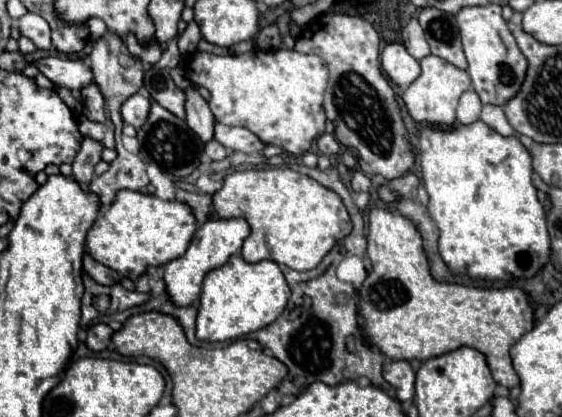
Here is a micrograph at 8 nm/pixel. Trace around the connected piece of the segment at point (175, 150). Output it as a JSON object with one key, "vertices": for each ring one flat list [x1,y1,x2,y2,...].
{"vertices":[[152,102,148,120,138,130,138,140,142,142,140,156,146,162,156,164,164,174,174,176,174,178,184,178,184,176,192,174,196,170,196,166,200,164,200,154,204,150,204,144,200,142,200,138,196,138,196,134,192,130,188,132,186,124,182,120,178,120,174,114,170,114,156,102]]}

